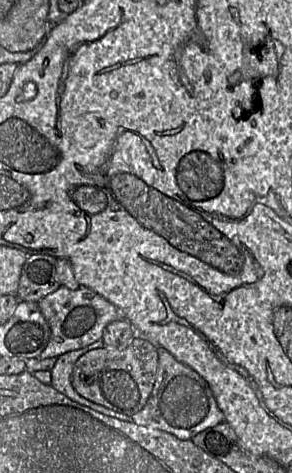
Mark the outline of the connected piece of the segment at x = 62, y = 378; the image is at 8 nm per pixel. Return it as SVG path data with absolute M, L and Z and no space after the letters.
M101 340L96 341L84 348L66 352L57 357L56 363L51 370L51 386L71 400L88 406L89 408L108 416L131 422L129 416L96 404L79 395L71 384L71 375L78 358L91 349L106 347Z

